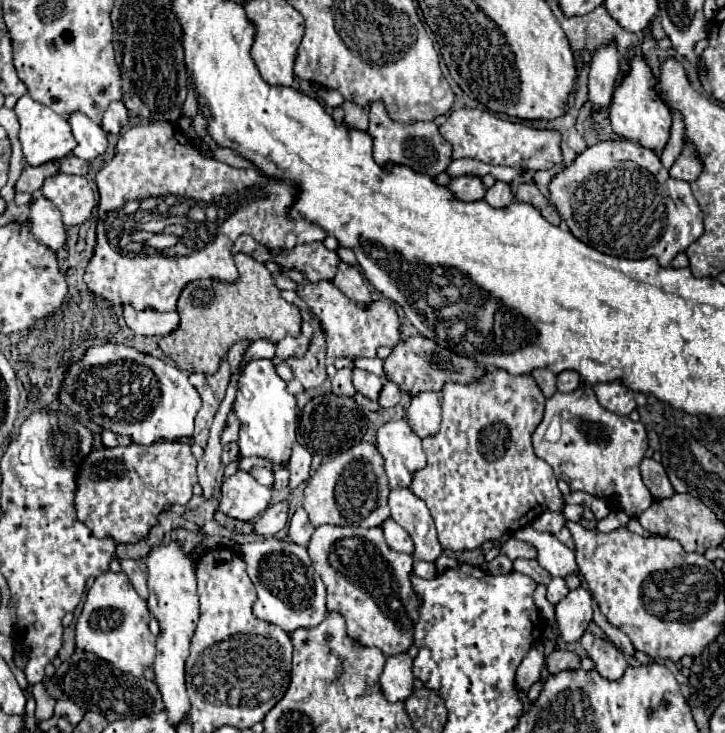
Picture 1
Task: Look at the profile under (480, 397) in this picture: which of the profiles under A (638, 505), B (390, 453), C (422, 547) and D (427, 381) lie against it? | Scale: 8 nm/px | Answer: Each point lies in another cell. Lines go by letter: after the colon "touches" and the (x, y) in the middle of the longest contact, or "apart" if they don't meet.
A: touches (533, 446)
B: touches (423, 466)
C: touches (430, 514)
D: touches (461, 382)

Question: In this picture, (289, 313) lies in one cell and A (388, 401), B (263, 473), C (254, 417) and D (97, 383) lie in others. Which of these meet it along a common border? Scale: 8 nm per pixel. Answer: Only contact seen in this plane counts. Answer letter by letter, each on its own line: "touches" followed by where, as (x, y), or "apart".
A: apart
B: apart
C: touches (235, 342)
D: touches (181, 368)

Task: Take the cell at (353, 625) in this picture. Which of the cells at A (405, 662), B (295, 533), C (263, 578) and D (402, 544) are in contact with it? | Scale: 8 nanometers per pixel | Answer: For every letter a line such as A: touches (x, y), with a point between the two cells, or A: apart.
A: touches (396, 654)
B: touches (311, 536)
C: touches (320, 577)
D: touches (390, 546)

